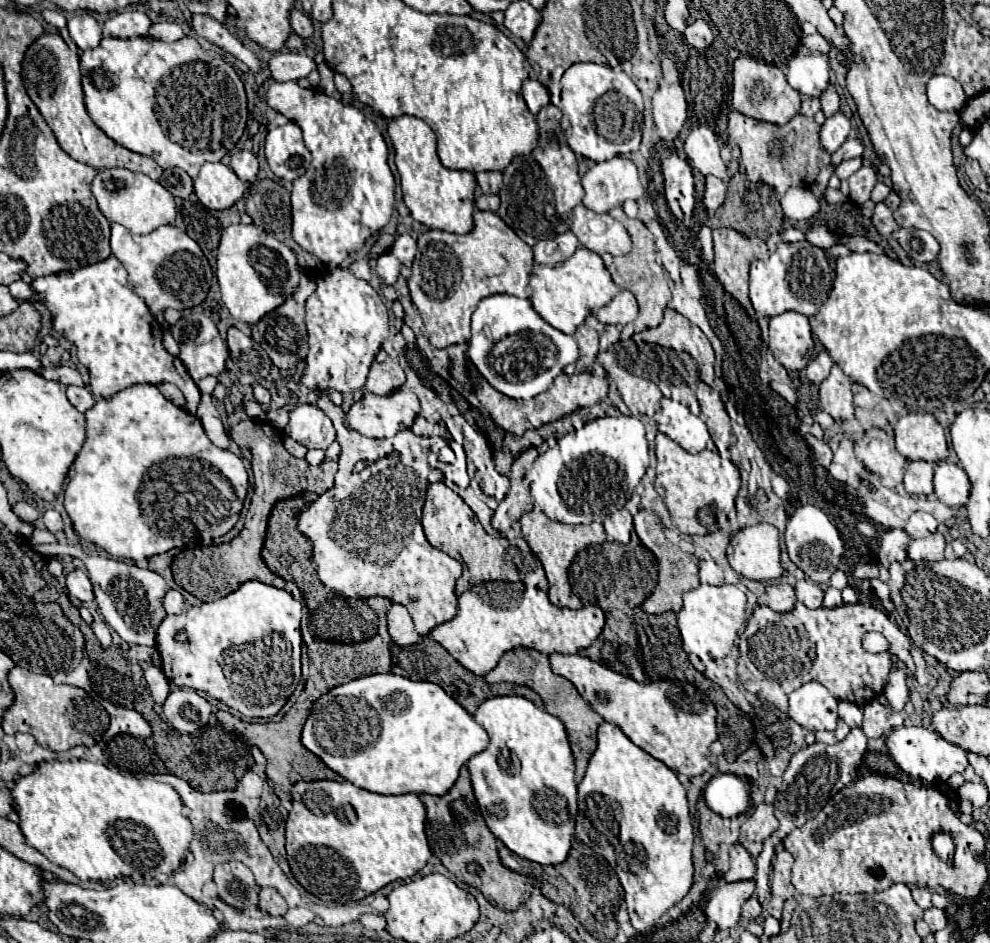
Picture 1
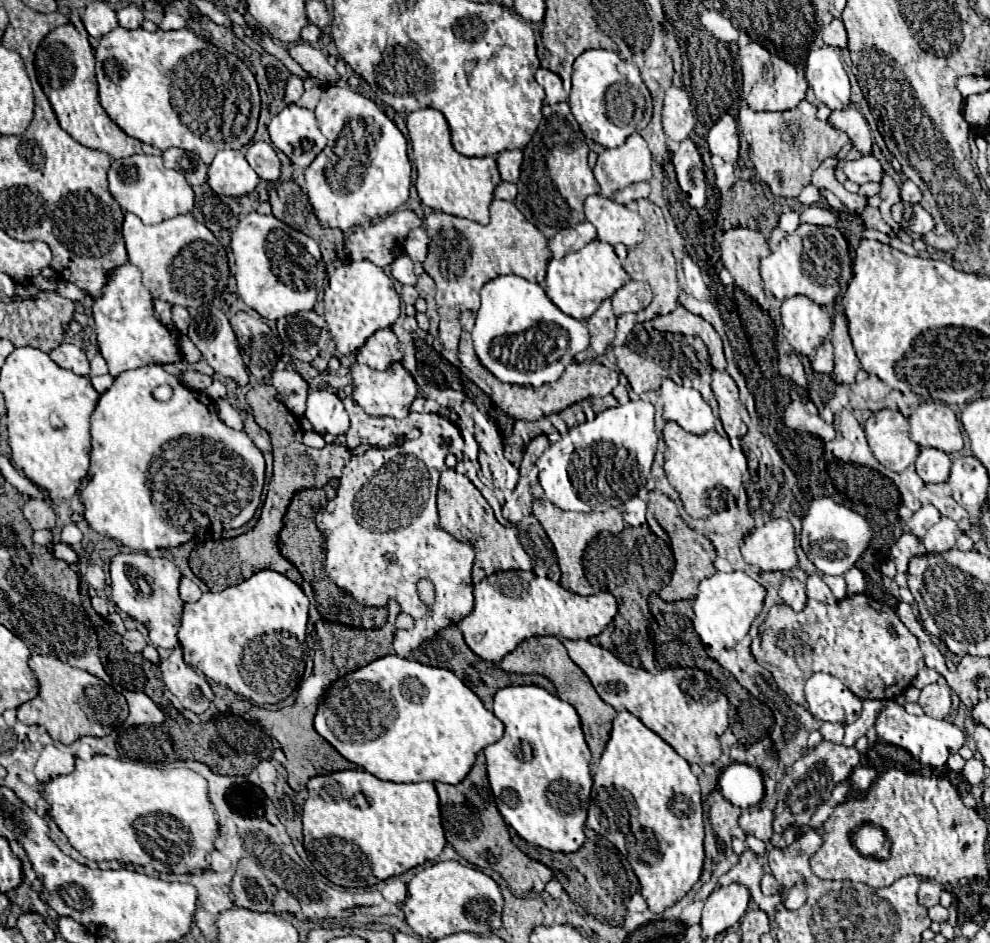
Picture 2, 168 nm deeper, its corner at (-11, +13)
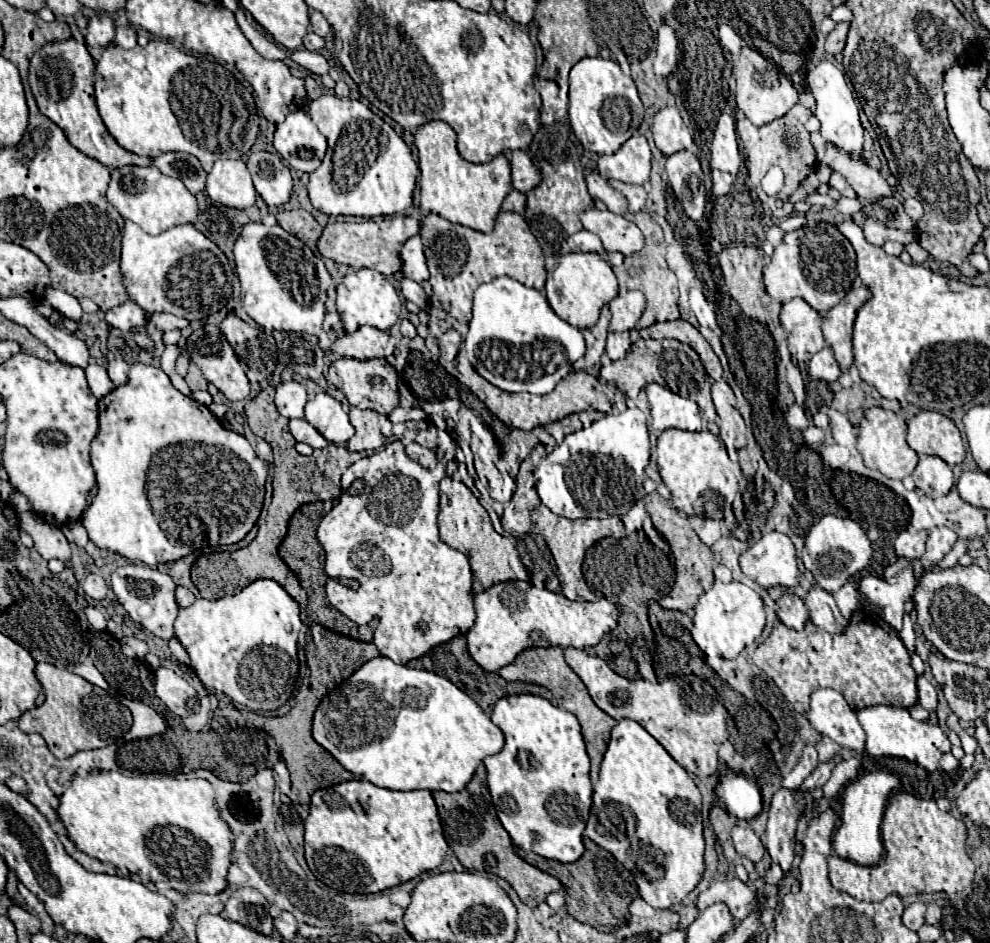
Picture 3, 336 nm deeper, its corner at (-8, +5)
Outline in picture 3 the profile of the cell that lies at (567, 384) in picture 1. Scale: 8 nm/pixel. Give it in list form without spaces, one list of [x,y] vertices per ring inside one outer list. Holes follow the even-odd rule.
[[[459,356],[455,358],[455,366],[459,370],[457,380],[463,382],[475,396],[479,396],[485,402],[485,406],[509,428],[531,430],[535,426],[546,426],[573,414],[573,412],[583,412],[583,410],[599,410],[599,412],[605,412],[605,414],[612,412],[615,387],[603,382],[600,378],[595,378],[595,376],[583,372],[583,370],[567,374],[555,386],[555,390],[551,394],[509,394],[509,392],[503,392],[497,386],[489,384],[487,380],[483,380],[473,368],[465,368],[465,364],[469,366],[467,360],[463,360]]]

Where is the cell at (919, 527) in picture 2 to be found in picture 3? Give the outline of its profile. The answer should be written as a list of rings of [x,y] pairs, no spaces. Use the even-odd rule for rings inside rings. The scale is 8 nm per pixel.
[[[903,530],[895,540],[895,552],[897,552],[897,556],[907,558],[909,562],[921,560],[925,554],[925,540],[927,540],[925,530],[919,530],[919,532]]]

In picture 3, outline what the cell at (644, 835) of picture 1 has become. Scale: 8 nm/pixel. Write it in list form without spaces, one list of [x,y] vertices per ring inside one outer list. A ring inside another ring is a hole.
[[[619,720],[617,726],[611,732],[611,742],[607,746],[607,752],[601,762],[599,780],[593,788],[593,806],[599,808],[603,800],[615,800],[615,804],[623,804],[623,808],[631,808],[635,812],[635,836],[639,836],[639,844],[643,848],[655,848],[659,856],[663,856],[663,864],[659,868],[635,868],[633,878],[639,886],[641,898],[653,906],[655,910],[665,910],[675,904],[681,904],[687,894],[699,884],[701,874],[705,870],[703,866],[703,824],[701,824],[701,794],[695,786],[695,782],[689,778],[689,774],[667,754],[667,750],[637,722],[633,720]]]

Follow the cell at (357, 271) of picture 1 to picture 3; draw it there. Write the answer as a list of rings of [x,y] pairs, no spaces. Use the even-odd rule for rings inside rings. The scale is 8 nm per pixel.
[[[381,216],[381,218],[371,218],[363,222],[331,222],[325,226],[323,236],[317,242],[317,248],[321,256],[331,258],[335,262],[347,264],[355,270],[359,268],[371,268],[377,270],[385,276],[397,274],[401,270],[401,258],[399,252],[403,244],[419,234],[419,220],[411,216]]]

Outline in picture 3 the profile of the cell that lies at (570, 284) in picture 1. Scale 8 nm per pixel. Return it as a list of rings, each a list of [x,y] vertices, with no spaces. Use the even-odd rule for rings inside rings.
[[[595,252],[561,256],[557,268],[551,272],[549,278],[553,282],[553,288],[545,288],[545,290],[547,290],[547,300],[551,308],[561,320],[569,322],[579,330],[591,328],[599,318],[599,310],[617,296],[617,278],[609,262]]]

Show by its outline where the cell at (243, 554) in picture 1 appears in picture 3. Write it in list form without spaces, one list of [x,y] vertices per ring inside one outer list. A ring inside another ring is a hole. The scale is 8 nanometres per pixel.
[[[267,388],[245,404],[249,428],[253,430],[253,434],[257,434],[259,438],[269,442],[273,448],[273,454],[275,454],[273,500],[269,504],[266,522],[259,526],[257,538],[247,548],[241,548],[235,552],[213,552],[197,558],[197,562],[191,568],[191,580],[199,588],[201,596],[207,600],[217,600],[227,594],[239,592],[259,578],[271,578],[277,584],[281,584],[293,598],[299,598],[299,590],[301,590],[299,580],[277,554],[277,548],[287,532],[287,522],[301,504],[317,502],[317,500],[321,500],[321,502],[335,500],[341,492],[341,468],[339,468],[341,448],[335,444],[329,444],[327,448],[317,450],[311,458],[301,456],[295,450],[295,438],[289,432],[287,418],[283,418],[273,404],[273,394],[275,394],[275,390]]]

